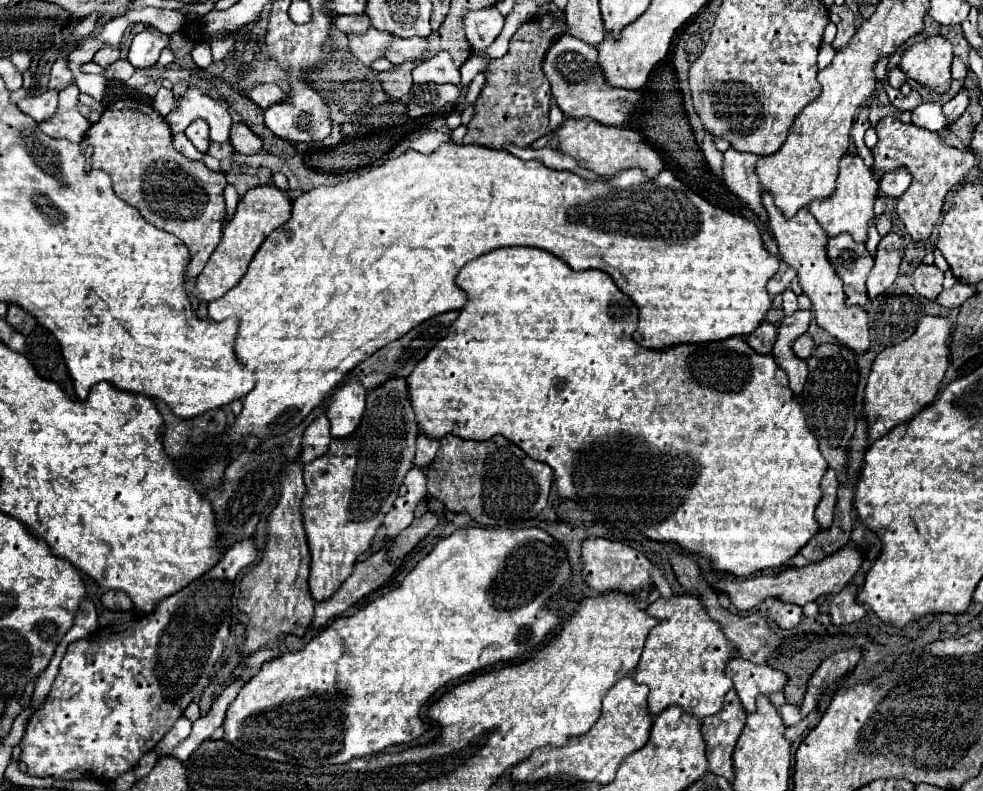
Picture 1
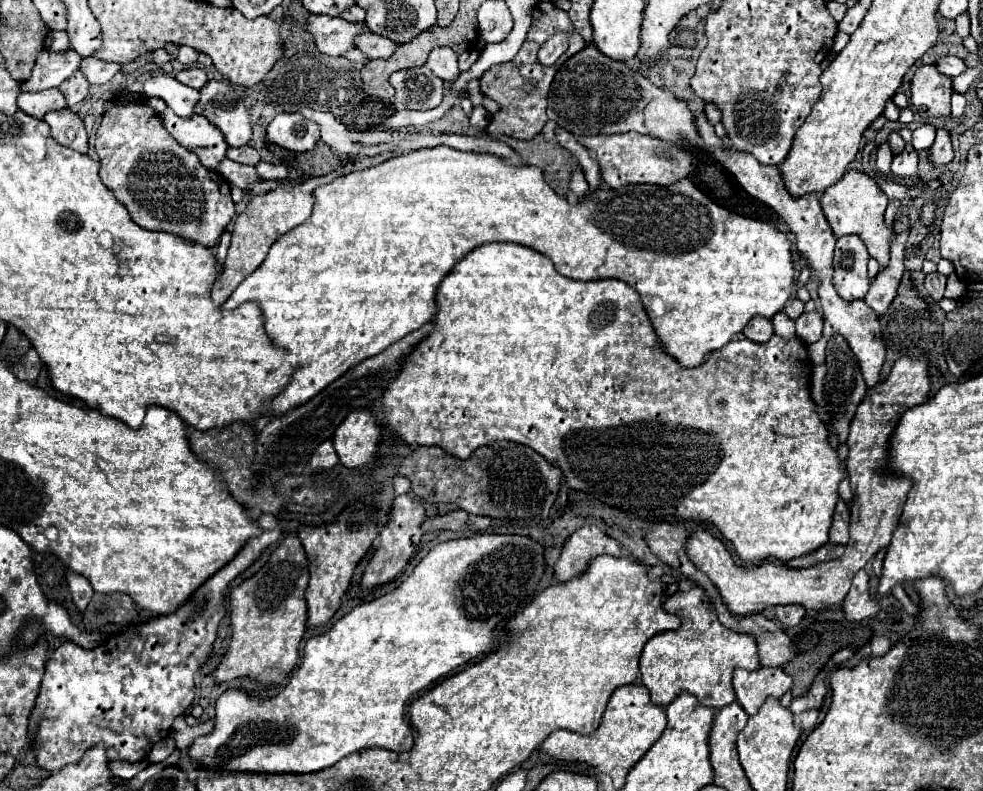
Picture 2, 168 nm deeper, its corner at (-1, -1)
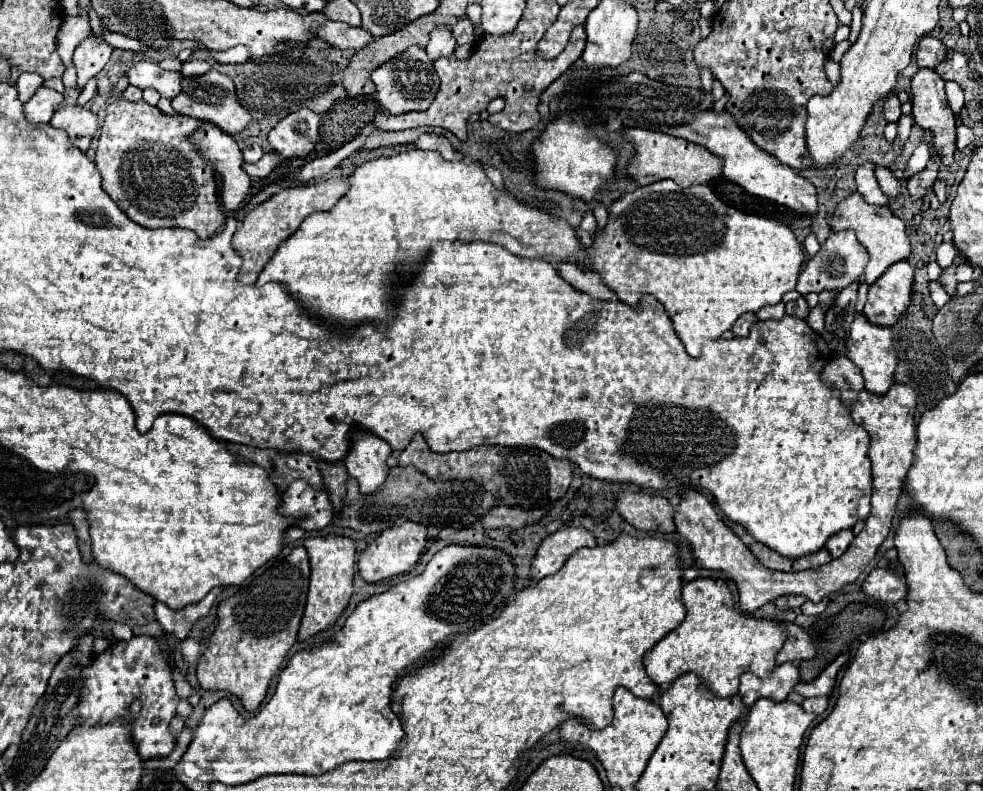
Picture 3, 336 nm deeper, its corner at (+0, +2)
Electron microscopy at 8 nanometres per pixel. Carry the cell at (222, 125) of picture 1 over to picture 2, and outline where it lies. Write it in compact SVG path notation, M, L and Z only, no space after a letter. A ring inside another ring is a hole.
M165 73L147 77L145 85L143 85L143 93L147 97L163 99L167 103L167 107L171 107L179 117L193 115L193 107L199 97L197 89L187 87L187 85L179 83L175 77L169 77Z

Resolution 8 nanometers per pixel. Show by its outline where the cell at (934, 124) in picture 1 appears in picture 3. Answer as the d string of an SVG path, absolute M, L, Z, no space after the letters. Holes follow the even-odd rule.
M920 142L918 148L914 150L914 154L910 156L908 160L908 166L906 166L906 176L910 178L912 174L916 174L918 170L926 168L926 162L930 160L930 144L928 142Z

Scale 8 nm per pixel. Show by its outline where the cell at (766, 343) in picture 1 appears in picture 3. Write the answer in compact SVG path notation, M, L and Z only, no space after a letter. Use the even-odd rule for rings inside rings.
M746 312L746 314L742 314L742 316L734 322L734 326L732 326L734 336L746 336L748 330L750 330L750 326L756 324L756 322L758 322L758 318L756 318L754 312Z

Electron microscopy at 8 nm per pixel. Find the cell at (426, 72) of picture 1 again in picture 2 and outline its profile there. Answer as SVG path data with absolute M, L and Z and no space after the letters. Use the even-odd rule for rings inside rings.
M437 47L431 51L427 65L431 71L441 77L445 83L453 83L459 77L459 67L457 67L457 55L447 49L447 47Z

